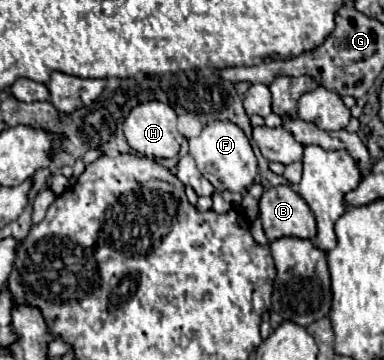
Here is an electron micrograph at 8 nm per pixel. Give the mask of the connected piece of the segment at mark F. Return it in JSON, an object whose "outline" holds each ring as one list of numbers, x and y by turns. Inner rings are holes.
{"outline":[[210,122,202,128,200,136,188,138,188,146,190,146,190,156,196,160,198,170,218,192,222,190,242,192,254,182,254,176,258,172,258,162,246,134,236,124]]}

